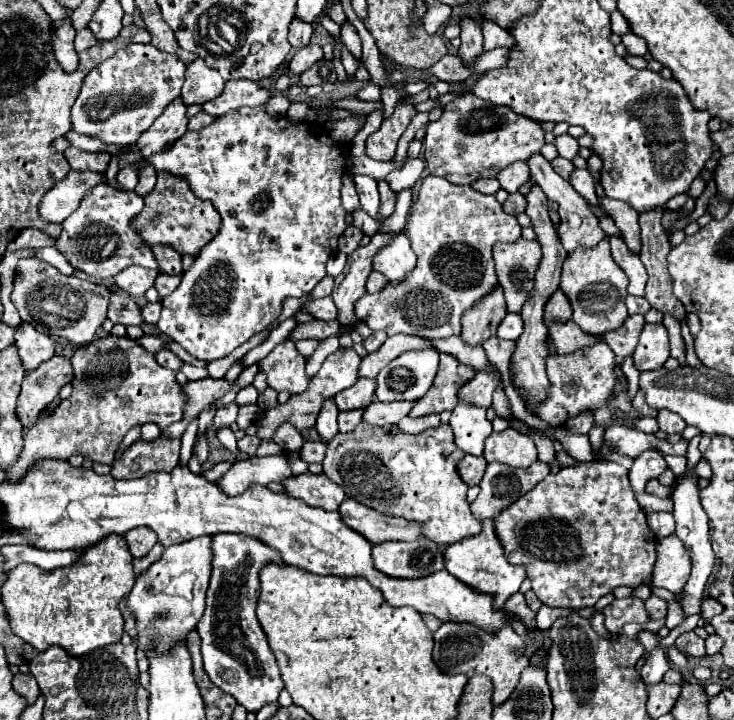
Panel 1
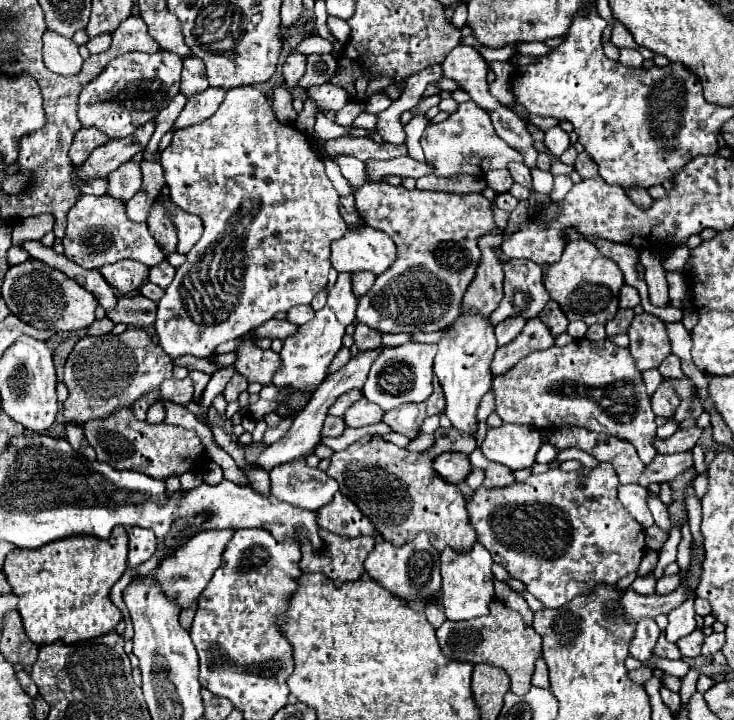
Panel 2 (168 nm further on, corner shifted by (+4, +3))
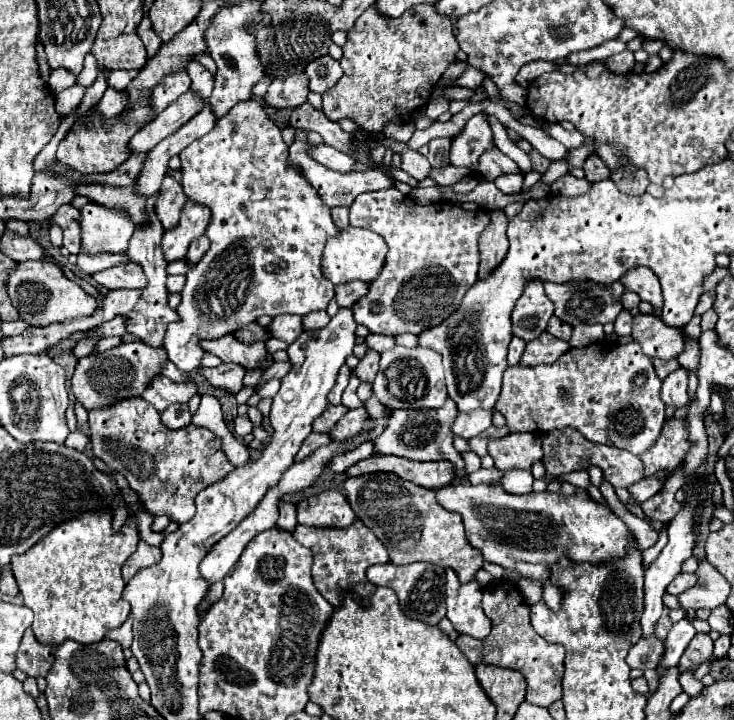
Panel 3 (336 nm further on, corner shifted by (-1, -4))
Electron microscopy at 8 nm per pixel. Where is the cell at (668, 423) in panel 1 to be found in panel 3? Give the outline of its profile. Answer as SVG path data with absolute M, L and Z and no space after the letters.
M683 367L673 371L663 381L663 389L661 389L661 399L665 401L665 405L685 407L689 403L689 399L687 399L687 385L689 385L689 373Z

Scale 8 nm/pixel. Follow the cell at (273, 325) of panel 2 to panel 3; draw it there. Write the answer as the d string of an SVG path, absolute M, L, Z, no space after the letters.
M249 323L249 327L241 327L241 331L233 331L235 339L241 339L243 343L255 343L255 341L267 341L271 335L265 327L257 323Z

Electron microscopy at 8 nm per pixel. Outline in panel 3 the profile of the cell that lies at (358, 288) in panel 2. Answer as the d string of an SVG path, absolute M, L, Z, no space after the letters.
M347 281L335 285L335 301L339 307L351 307L365 293L367 293L367 285L363 281Z

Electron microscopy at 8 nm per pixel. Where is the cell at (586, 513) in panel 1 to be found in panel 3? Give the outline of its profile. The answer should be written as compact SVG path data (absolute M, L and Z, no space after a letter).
M453 483L437 489L435 499L443 509L461 515L467 541L483 553L485 561L537 579L543 587L543 599L553 611L561 607L563 595L549 581L549 563L557 563L561 555L569 555L577 563L609 563L623 557L629 547L627 525L611 509L587 497L583 489L573 497L547 491L519 497L505 493L499 485Z

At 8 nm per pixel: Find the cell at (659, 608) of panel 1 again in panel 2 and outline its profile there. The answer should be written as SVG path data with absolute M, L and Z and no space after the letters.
M662 576L658 582L656 582L656 594L658 596L664 596L664 594L670 594L672 590L676 590L680 584L680 578L678 576Z

